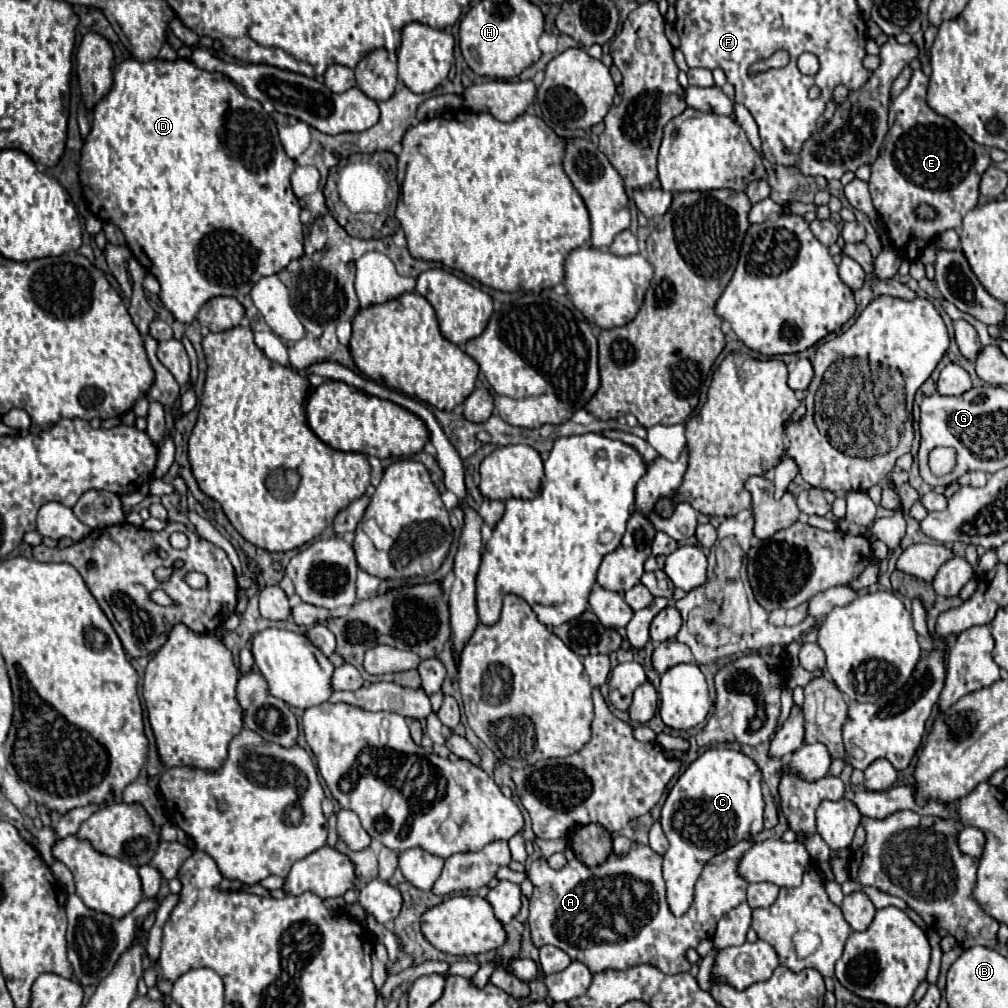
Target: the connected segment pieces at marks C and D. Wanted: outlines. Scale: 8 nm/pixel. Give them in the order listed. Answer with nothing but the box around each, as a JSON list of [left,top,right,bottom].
[[660,748,762,916],[80,58,304,324]]

